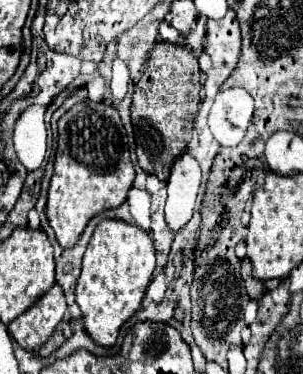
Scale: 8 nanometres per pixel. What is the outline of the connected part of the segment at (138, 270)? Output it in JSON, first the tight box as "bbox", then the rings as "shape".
{"bbox":[75,219,155,347],"shape":[[[105,219],[97,225],[83,257],[83,269],[77,281],[75,299],[81,307],[85,331],[101,347],[113,347],[121,325],[141,307],[147,285],[155,269],[155,247],[151,235],[141,227]]]}

